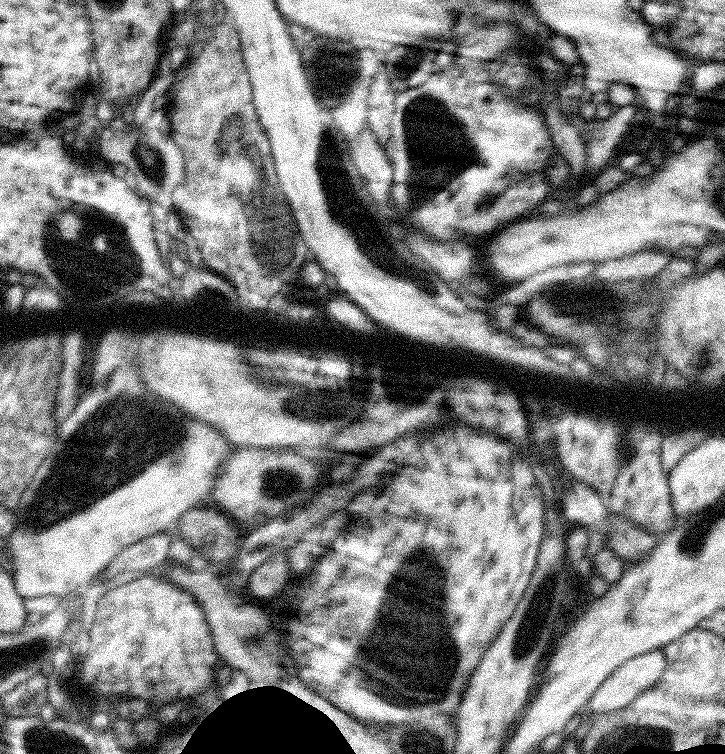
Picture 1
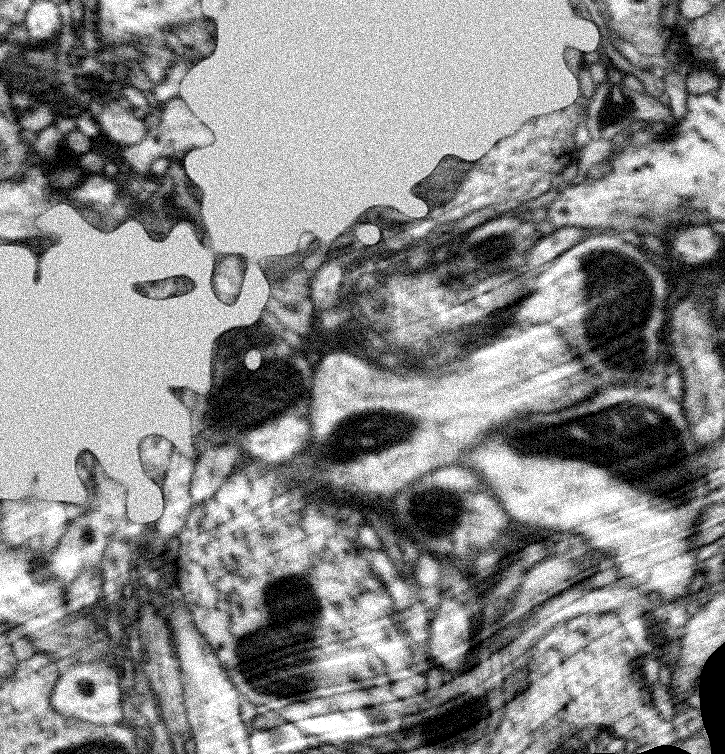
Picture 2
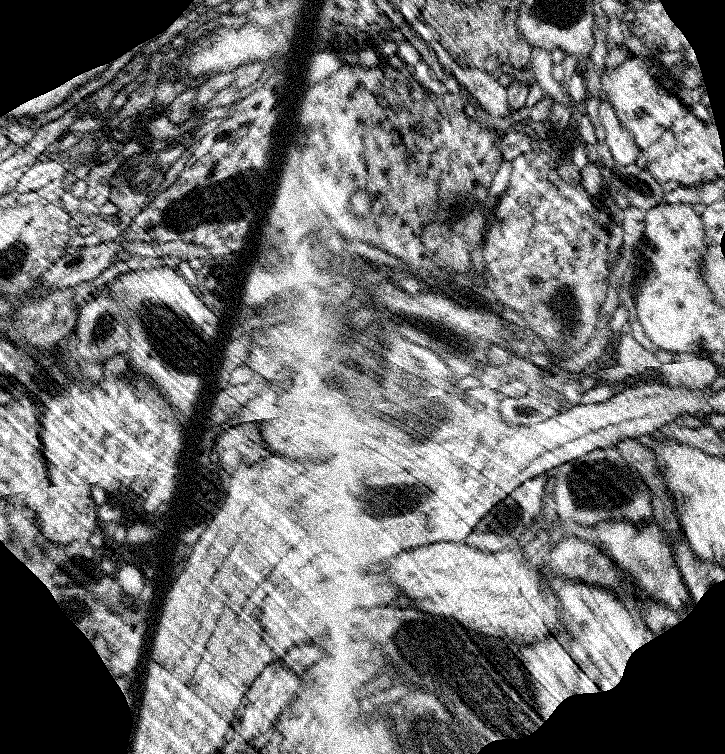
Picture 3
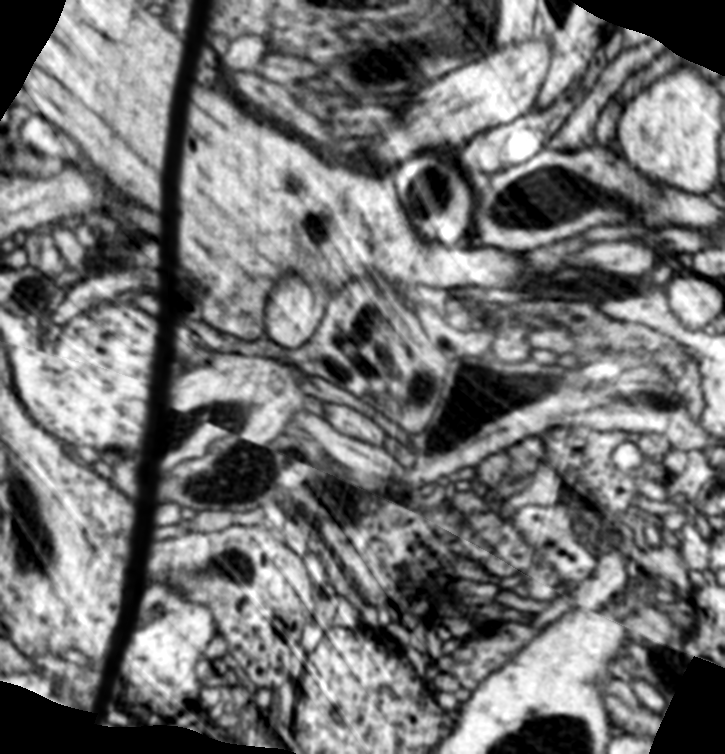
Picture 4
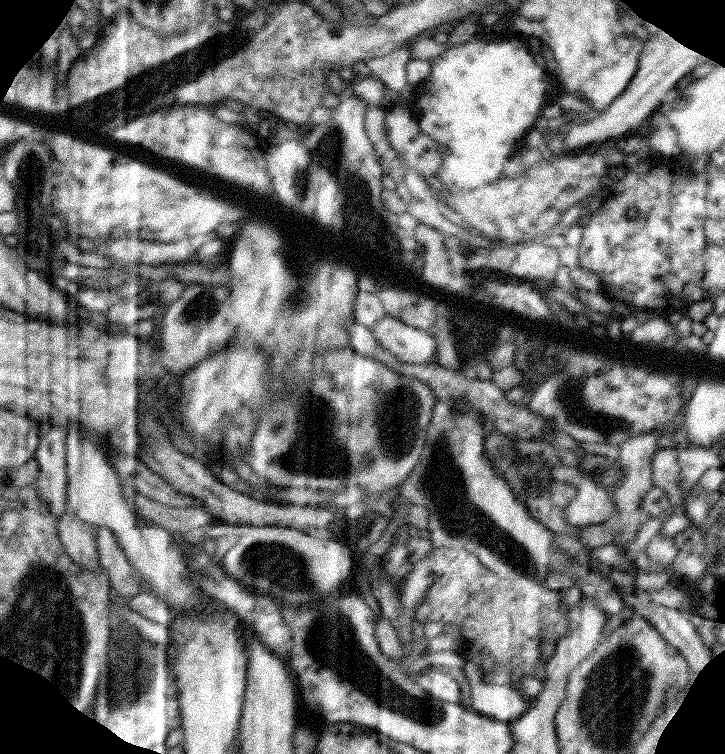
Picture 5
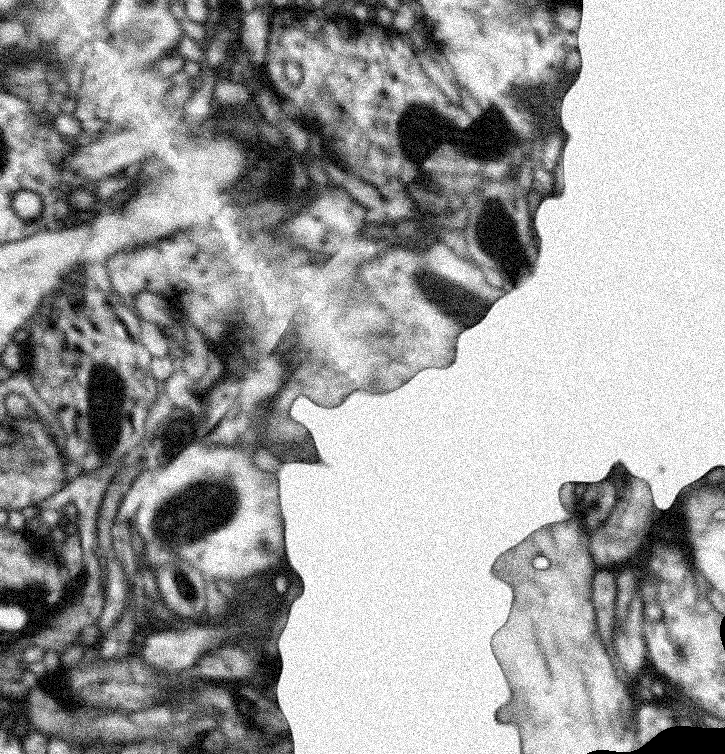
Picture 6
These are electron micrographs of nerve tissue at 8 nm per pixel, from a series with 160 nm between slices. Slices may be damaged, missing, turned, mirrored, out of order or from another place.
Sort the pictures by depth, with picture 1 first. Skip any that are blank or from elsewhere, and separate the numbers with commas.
1, 2, 5, 4, 3, 6

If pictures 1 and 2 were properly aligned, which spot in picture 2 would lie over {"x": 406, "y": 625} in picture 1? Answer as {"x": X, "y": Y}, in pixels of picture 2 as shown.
{"x": 299, "y": 632}

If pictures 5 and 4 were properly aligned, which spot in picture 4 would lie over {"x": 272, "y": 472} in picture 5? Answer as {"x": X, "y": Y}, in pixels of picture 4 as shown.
{"x": 372, "y": 272}

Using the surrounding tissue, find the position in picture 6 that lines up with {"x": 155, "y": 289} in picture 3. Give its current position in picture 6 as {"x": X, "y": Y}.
{"x": 177, "y": 484}

